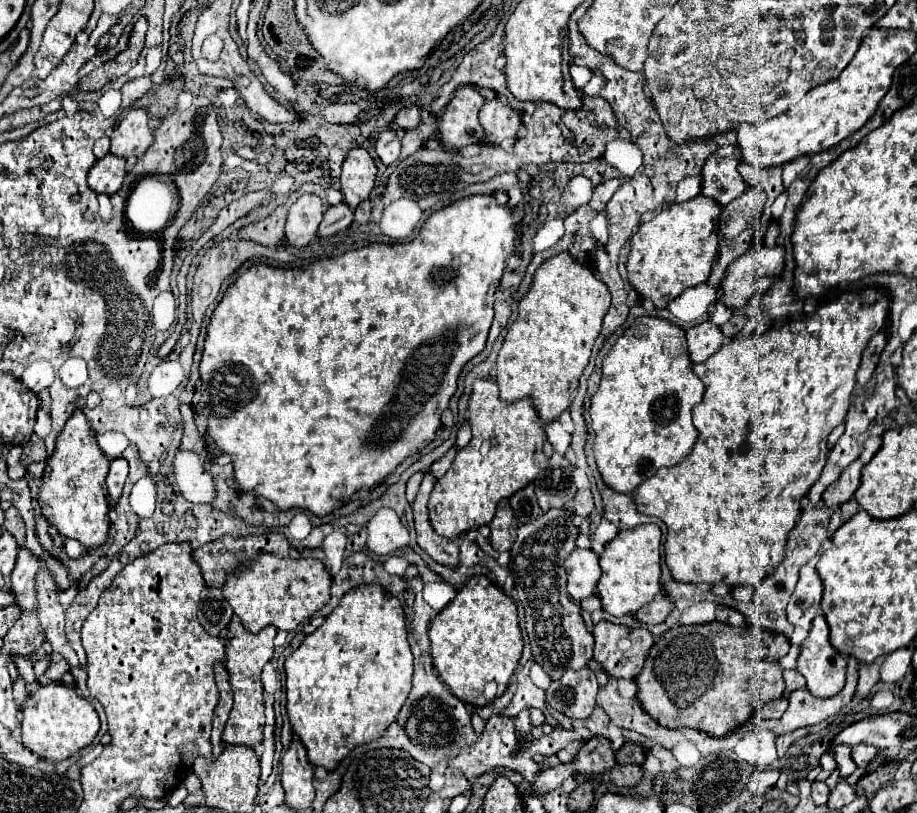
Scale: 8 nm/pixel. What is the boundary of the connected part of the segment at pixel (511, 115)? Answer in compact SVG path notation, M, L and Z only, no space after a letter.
M485 100L483 108L479 110L479 122L485 130L487 144L501 144L507 138L515 138L521 126L521 116L509 104L501 100Z

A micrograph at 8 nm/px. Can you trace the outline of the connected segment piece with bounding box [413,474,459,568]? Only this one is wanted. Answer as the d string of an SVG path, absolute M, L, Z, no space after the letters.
M425 474L421 488L417 492L417 498L413 502L413 520L415 520L415 532L417 532L417 544L425 554L429 554L435 562L455 568L459 566L459 546L455 540L447 540L439 534L429 524L429 512L427 512L427 500L433 490L433 476Z

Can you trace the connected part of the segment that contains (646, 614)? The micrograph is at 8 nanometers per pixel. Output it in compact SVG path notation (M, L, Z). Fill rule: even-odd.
M659 594L651 604L643 606L641 610L637 610L633 616L641 622L641 624L661 624L669 612L673 608L673 602L669 598L665 598L665 594Z

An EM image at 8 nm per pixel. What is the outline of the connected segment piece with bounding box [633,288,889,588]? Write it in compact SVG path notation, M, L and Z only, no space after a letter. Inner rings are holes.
M865 288L861 292L845 292L837 296L835 300L829 300L821 304L811 315L803 315L798 319L787 321L779 330L769 330L767 334L761 336L747 336L747 338L731 338L725 342L709 360L695 364L693 372L697 378L705 384L705 394L699 406L693 408L693 426L699 430L699 440L695 442L693 452L679 462L673 468L661 468L655 476L643 480L633 494L635 506L639 514L649 514L657 516L667 524L667 542L665 542L665 562L671 570L671 576L677 582L691 582L691 584L727 584L731 588L735 586L753 586L759 588L759 582L763 582L765 576L773 574L777 566L783 562L785 548L787 548L787 534L795 526L797 516L801 512L801 500L807 496L809 488L813 482L821 476L821 470L825 466L829 448L827 448L827 436L829 432L837 426L843 424L849 404L851 404L851 394L855 388L855 372L859 370L861 354L867 346L867 342L885 328L887 322L887 310L889 310L889 298L883 290L877 288Z

